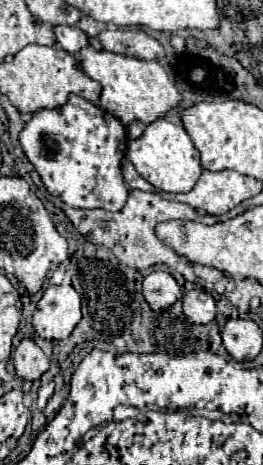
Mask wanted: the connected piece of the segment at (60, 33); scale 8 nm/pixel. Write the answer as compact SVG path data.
M56 26L54 32L56 32L58 44L70 54L78 54L78 50L84 50L86 46L90 46L88 36L76 26Z

